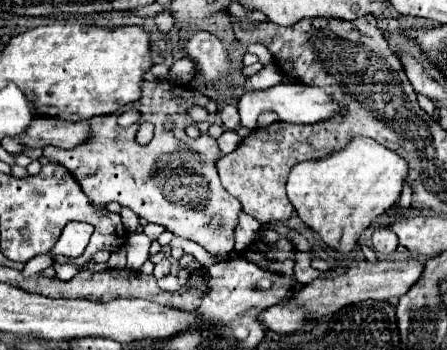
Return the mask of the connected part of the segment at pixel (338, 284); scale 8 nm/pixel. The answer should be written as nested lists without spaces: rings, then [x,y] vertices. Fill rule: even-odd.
[[[351,260],[347,266],[347,272],[335,278],[319,278],[313,280],[311,284],[299,288],[295,294],[295,304],[275,304],[259,314],[259,320],[267,324],[267,328],[275,332],[295,332],[303,320],[311,320],[311,316],[327,316],[331,312],[337,312],[339,308],[347,304],[355,304],[359,300],[397,300],[403,296],[423,274],[425,262],[421,260],[379,260],[379,262],[369,262],[369,260]]]

